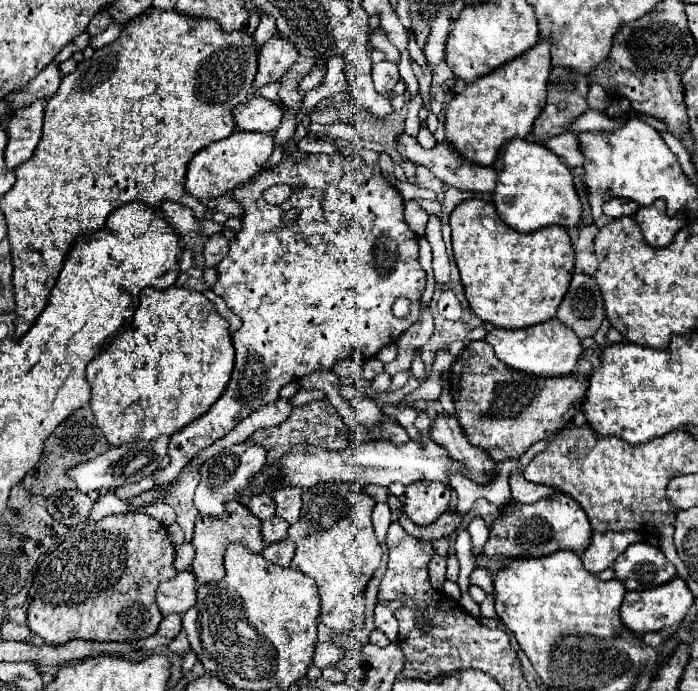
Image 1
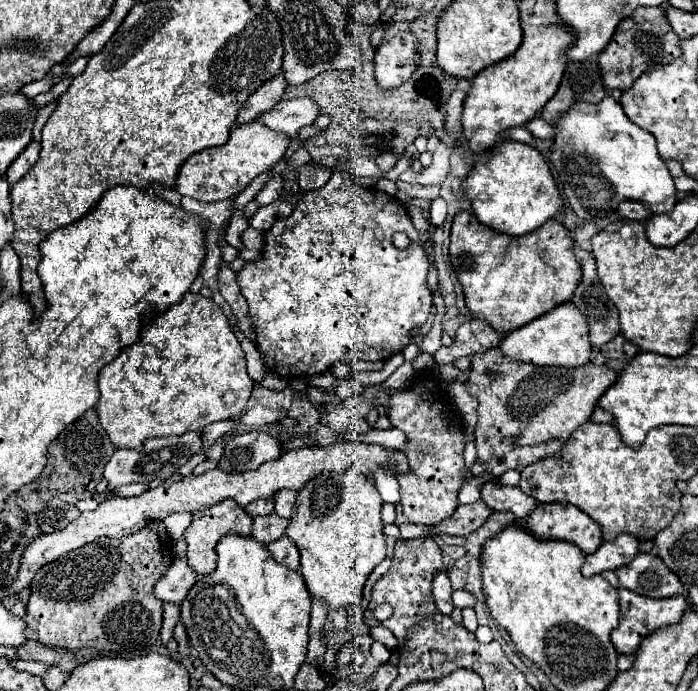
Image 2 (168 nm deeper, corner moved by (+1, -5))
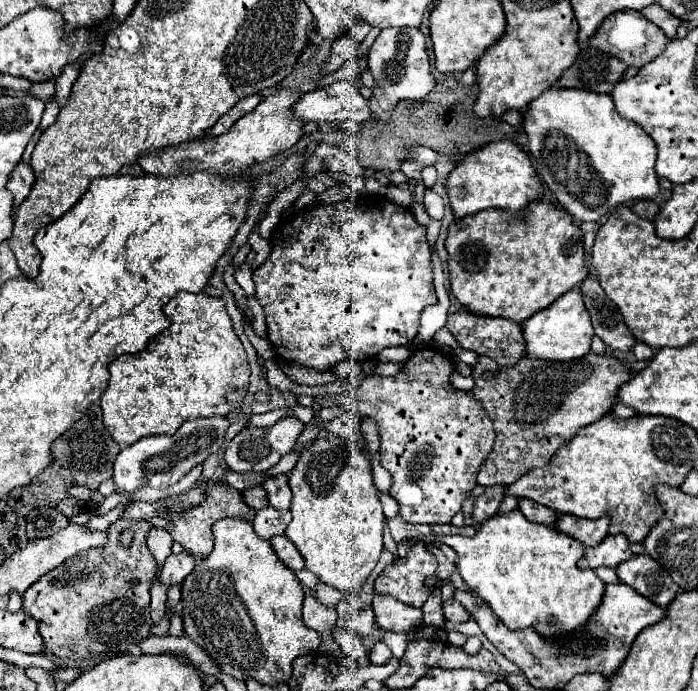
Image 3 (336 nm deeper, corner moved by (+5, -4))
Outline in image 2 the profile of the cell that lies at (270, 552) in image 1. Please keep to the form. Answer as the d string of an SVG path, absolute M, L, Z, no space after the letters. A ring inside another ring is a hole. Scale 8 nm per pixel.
M287 536L267 544L267 550L271 552L271 556L283 564L283 566L289 566L289 568L299 568L299 552L295 548L295 544L291 544L291 540L287 540Z

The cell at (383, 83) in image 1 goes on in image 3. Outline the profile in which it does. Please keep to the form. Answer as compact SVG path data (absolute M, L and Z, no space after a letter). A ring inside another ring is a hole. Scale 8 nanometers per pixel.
M389 27L379 33L367 55L367 67L375 79L373 99L387 111L403 99L421 101L435 87L435 79L429 71L429 57L425 47L425 37L415 27Z

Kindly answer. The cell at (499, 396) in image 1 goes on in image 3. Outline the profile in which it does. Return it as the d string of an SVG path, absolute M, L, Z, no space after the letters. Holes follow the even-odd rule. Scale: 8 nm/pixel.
M587 353L569 363L525 357L507 371L499 371L493 359L481 357L473 367L473 379L473 393L483 403L497 433L493 451L477 475L479 485L489 487L497 483L511 485L529 469L547 465L553 453L565 445L579 427L599 421L617 405L617 391L631 379L631 371L617 357L597 353ZM485 371L493 373L493 377L483 377Z

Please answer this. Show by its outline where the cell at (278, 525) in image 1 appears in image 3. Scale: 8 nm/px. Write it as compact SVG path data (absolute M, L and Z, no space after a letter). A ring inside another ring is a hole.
M263 507L257 511L257 515L253 519L253 527L259 537L271 539L275 535L283 535L289 521L291 521L289 511L279 511L275 507Z

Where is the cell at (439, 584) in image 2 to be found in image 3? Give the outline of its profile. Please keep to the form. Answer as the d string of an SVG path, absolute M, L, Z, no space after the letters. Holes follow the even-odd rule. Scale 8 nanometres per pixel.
M453 599L443 603L443 615L445 615L447 621L453 621L453 623L465 623L471 617L469 611L465 607L461 607L459 603L455 603Z

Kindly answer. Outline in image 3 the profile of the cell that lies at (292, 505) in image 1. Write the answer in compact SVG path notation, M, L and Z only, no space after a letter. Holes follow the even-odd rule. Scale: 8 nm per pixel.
M275 475L263 481L263 487L269 495L269 503L275 509L289 509L291 503L291 489L287 483L287 475Z

